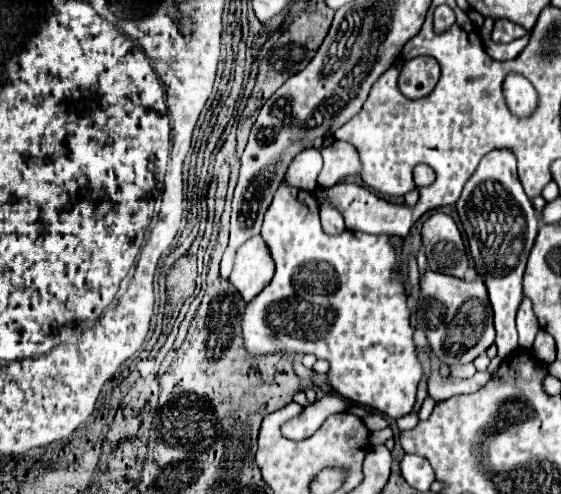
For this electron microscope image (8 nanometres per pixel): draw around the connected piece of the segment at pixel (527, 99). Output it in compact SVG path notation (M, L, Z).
M511 72L505 78L503 94L505 94L509 110L517 118L529 118L535 112L537 104L539 104L539 96L537 96L533 84L517 72Z

